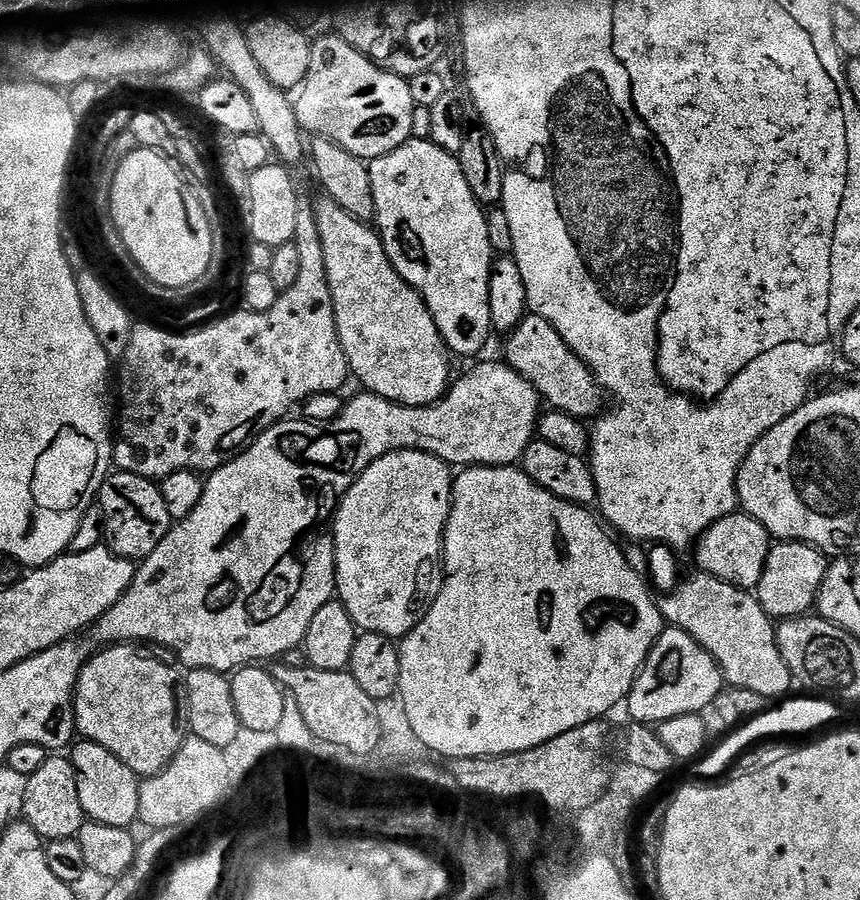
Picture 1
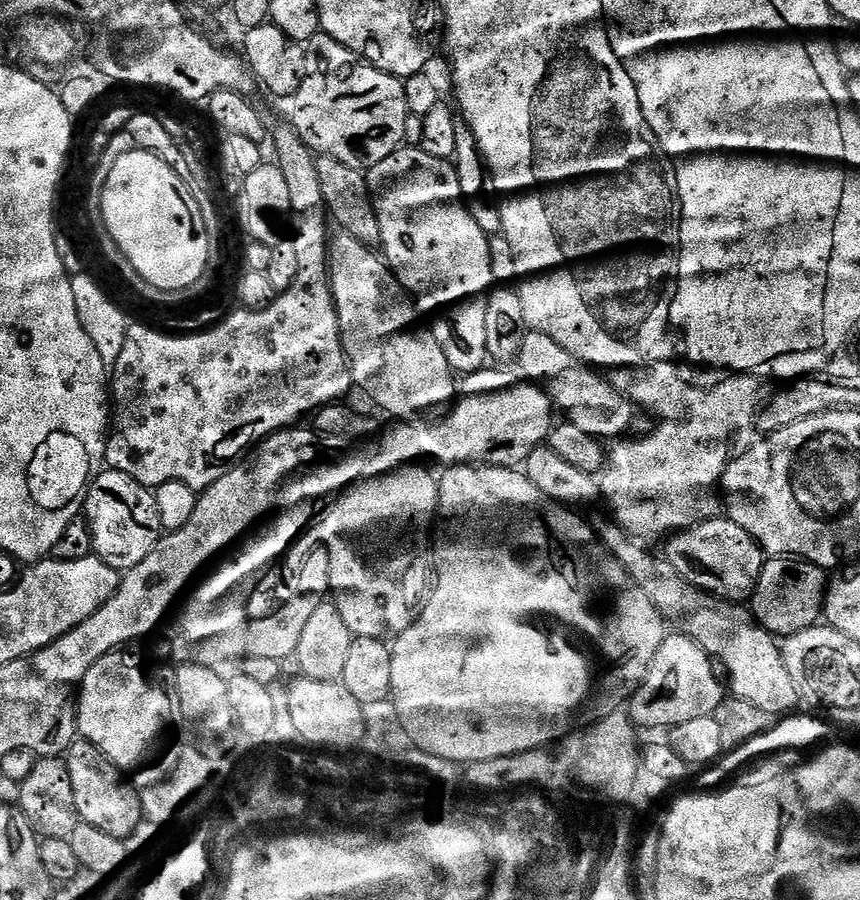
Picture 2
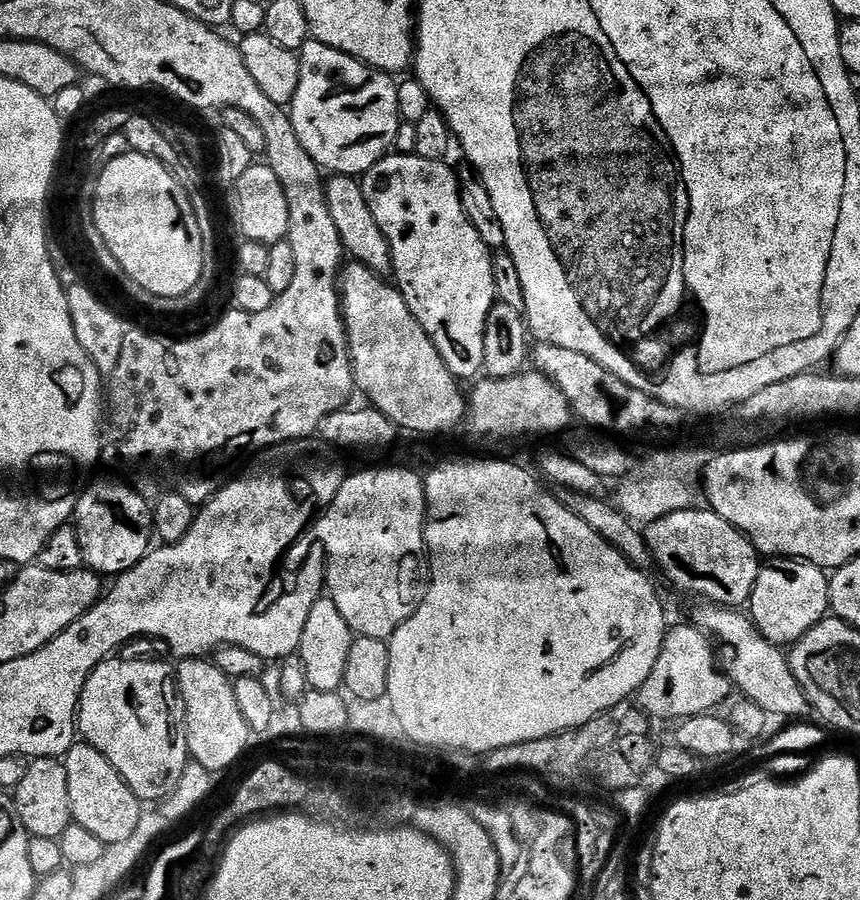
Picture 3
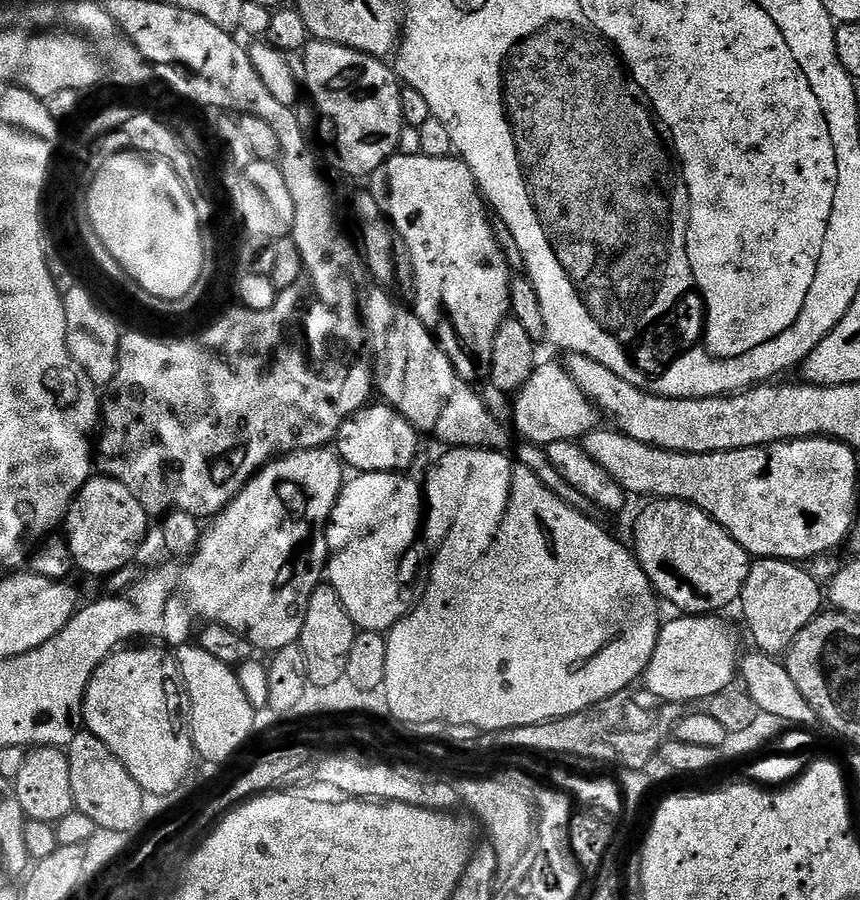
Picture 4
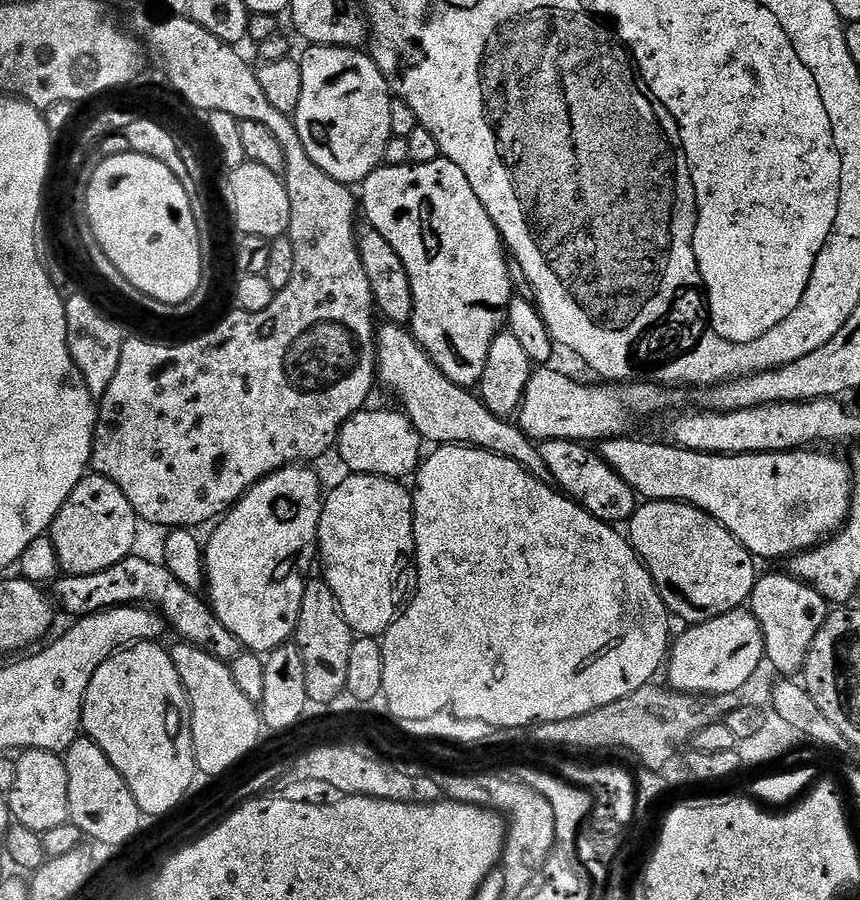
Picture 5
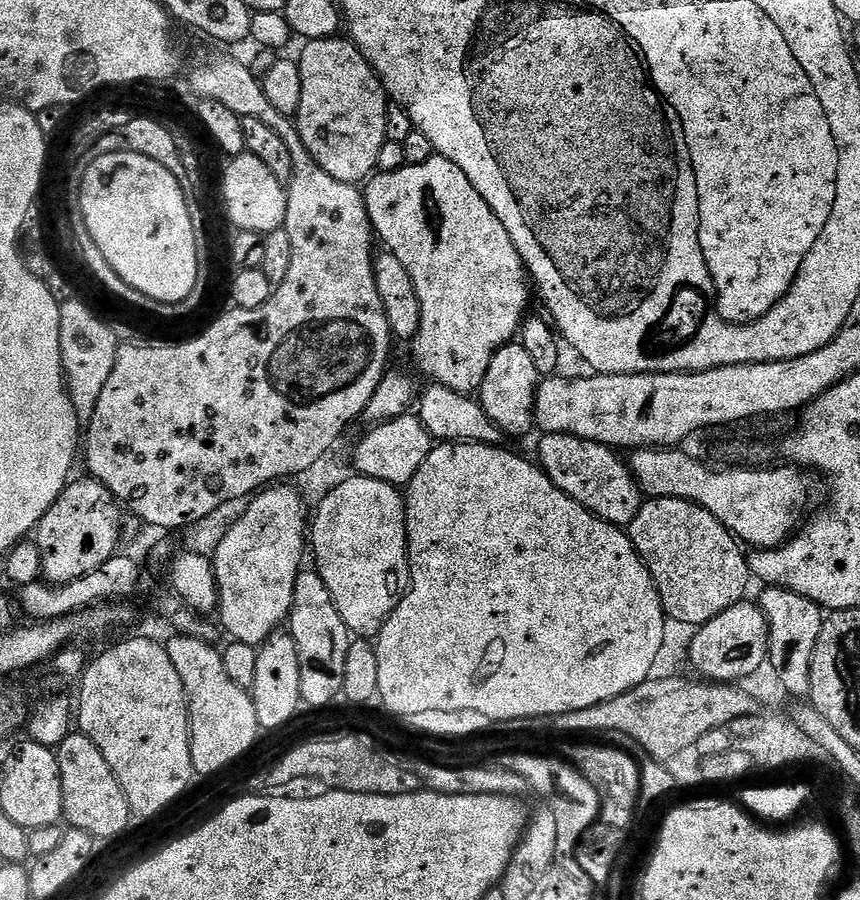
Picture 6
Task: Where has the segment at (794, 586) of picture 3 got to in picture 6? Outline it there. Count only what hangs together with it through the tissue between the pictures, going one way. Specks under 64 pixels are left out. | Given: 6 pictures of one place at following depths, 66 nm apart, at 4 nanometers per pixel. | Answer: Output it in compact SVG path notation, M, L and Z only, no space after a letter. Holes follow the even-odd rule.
M765 587L758 597L760 608L768 619L768 660L770 668L776 671L780 684L796 698L807 697L810 693L810 666L814 658L814 646L818 646L818 634L826 619L825 609L794 590Z

